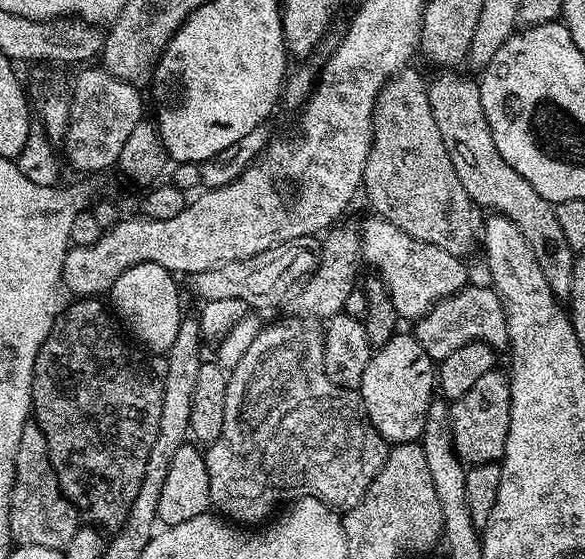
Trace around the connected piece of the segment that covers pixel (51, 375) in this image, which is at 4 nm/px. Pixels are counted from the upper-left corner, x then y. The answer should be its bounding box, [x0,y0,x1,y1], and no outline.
[31,296,163,532]

